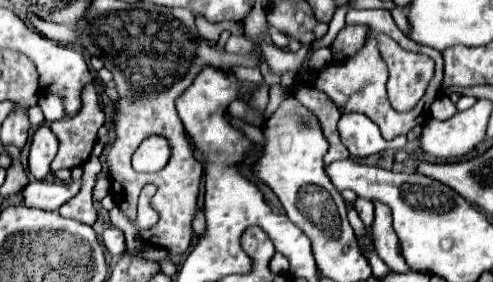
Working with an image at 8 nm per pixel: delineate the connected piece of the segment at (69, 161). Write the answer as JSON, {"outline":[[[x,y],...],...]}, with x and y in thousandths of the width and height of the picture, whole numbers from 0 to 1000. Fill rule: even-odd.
{"outline":[[[191,298],[170,305],[166,383],[146,418],[126,418],[101,440],[101,461],[118,489],[118,546],[105,574],[105,610],[122,596],[150,596],[178,567],[191,511],[195,468],[211,440],[211,397],[203,383],[203,340]]]}

